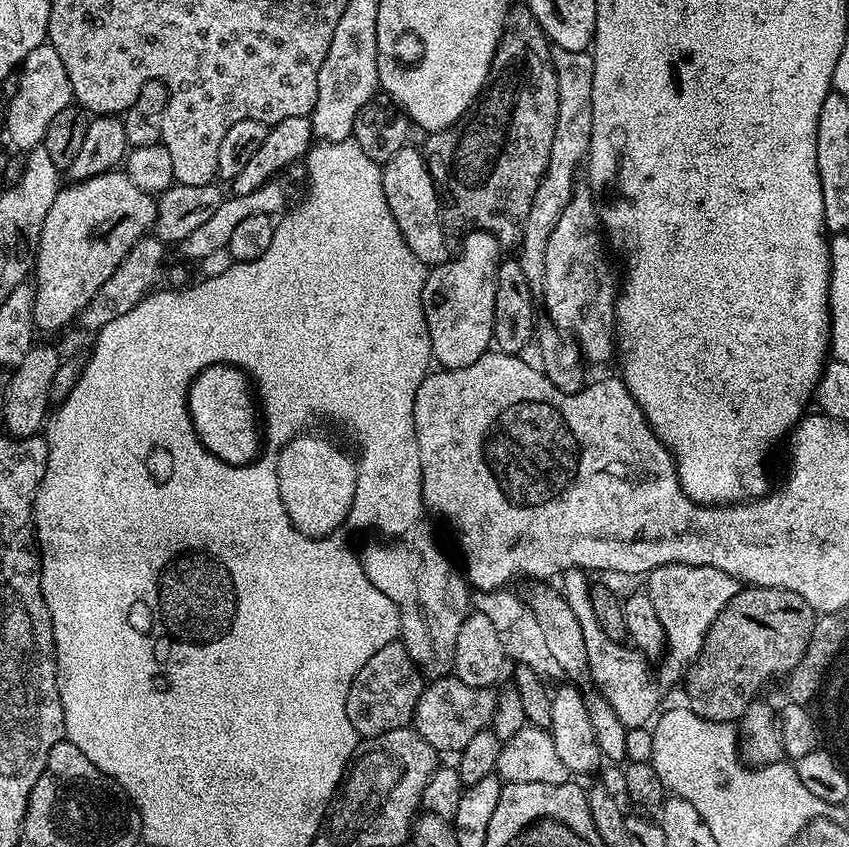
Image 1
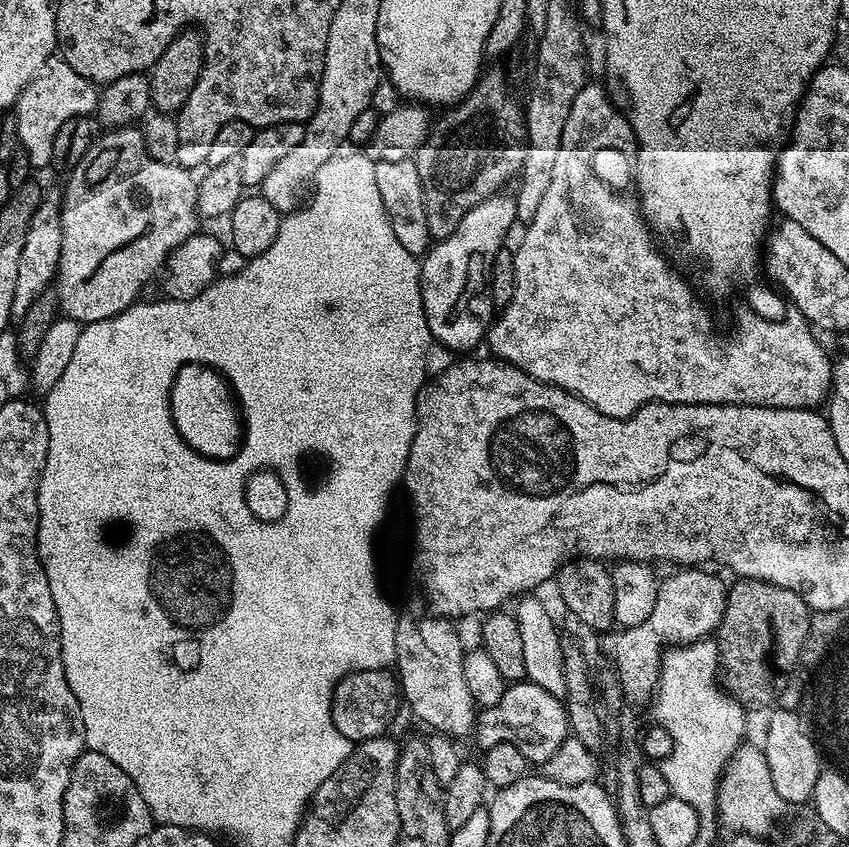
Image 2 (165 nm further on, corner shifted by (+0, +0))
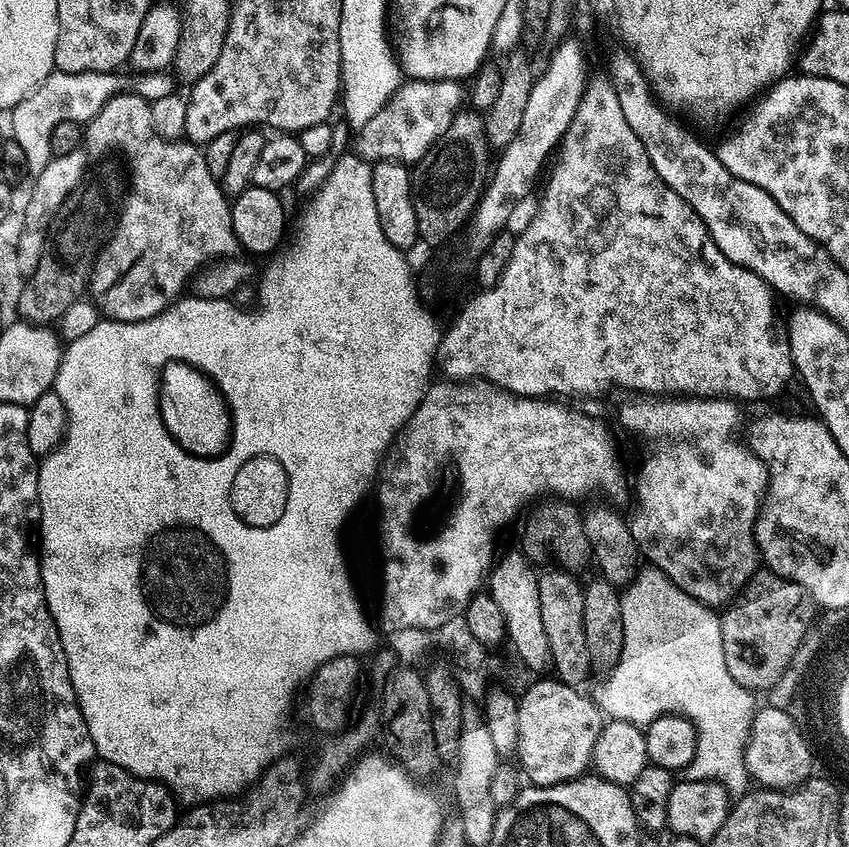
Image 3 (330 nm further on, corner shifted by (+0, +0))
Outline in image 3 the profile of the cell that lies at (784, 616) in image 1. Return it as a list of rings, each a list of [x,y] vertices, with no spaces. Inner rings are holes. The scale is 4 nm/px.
[[[769,573],[763,580],[756,582],[756,587],[752,588],[748,600],[744,601],[739,608],[732,609],[732,612],[723,609],[720,616],[722,636],[729,643],[726,647],[732,655],[739,655],[742,651],[740,669],[745,683],[757,685],[772,683],[772,680],[780,674],[784,664],[787,664],[793,648],[796,647],[796,641],[800,639],[800,633],[803,632],[811,614],[812,605],[809,603],[808,596],[800,588],[796,588],[793,584],[785,584],[784,581],[773,580]]]

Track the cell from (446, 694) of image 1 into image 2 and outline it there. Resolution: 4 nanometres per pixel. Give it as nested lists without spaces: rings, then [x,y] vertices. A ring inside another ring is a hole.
[[[509,683],[498,703],[483,709],[479,732],[485,745],[497,744],[505,740],[518,746],[518,750],[522,750],[522,754],[528,761],[543,766],[570,735],[565,701],[561,697],[542,690],[542,686],[537,684]]]

